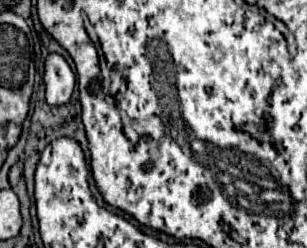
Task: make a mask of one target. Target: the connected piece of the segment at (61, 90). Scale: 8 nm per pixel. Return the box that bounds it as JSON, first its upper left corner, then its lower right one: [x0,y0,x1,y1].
[43,54,75,106]

